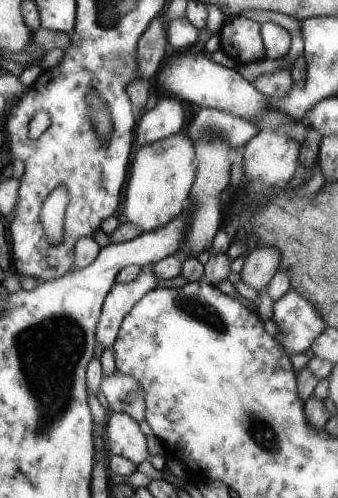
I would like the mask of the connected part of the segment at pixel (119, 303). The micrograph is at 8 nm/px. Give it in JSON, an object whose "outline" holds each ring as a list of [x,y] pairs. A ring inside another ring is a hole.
{"outline":[[[153,264],[145,265],[134,281],[116,282],[111,287],[98,320],[98,341],[103,345],[104,350],[113,346],[117,340],[122,322],[130,310],[157,286],[158,278],[153,272],[153,267]]]}

